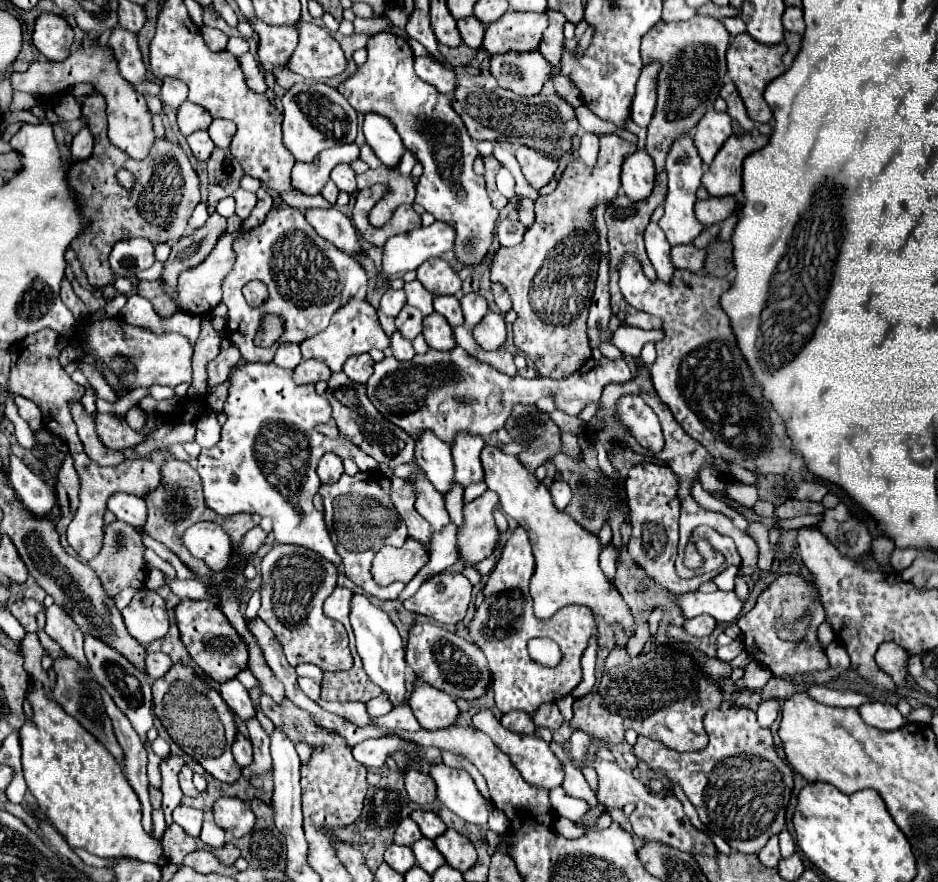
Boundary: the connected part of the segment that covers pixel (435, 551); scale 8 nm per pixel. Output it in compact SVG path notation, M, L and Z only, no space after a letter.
M450 524L448 530L434 532L430 562L424 566L424 570L420 570L420 574L410 584L406 584L406 588L398 596L398 600L404 602L404 600L412 598L418 592L420 582L424 582L424 578L428 578L428 574L448 570L448 568L456 566L458 562L460 562L460 552L458 552L458 544L456 544L456 526Z

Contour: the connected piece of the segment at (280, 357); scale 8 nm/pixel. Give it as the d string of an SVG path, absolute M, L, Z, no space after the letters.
M280 344L278 346L276 356L274 356L276 366L294 370L300 362L302 362L302 356L300 356L300 346L298 344Z

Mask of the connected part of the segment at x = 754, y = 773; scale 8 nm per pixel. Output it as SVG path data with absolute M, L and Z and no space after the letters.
M732 706L730 710L710 710L704 718L706 734L710 738L704 750L676 752L662 742L638 736L634 754L654 772L666 774L670 780L678 782L694 804L700 822L722 836L732 850L758 854L770 836L778 834L786 824L786 808L794 788L794 770L778 756L770 728L766 732L756 722L756 712Z

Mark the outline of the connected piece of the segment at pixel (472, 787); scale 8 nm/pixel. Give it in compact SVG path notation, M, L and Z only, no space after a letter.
M432 762L430 776L436 784L437 800L448 810L470 824L488 822L488 802L476 790L476 784L468 772L448 768L442 762Z

